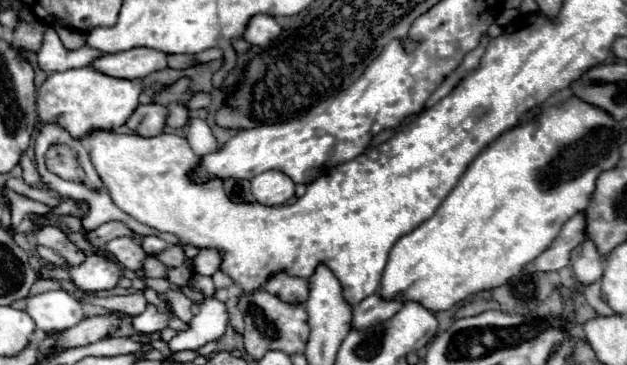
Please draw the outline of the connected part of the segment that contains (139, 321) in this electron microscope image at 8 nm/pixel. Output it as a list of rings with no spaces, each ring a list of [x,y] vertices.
[[[148,305],[148,309],[146,309],[142,315],[134,317],[134,327],[136,327],[136,331],[146,333],[146,335],[156,333],[156,331],[162,331],[162,329],[166,327],[166,323],[168,323],[168,315],[158,313],[154,305]]]

